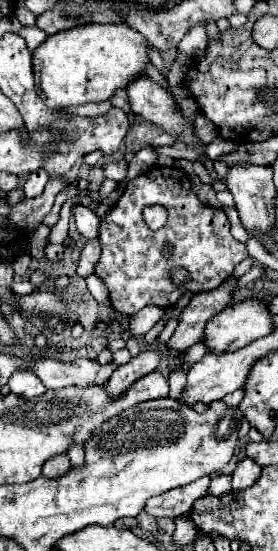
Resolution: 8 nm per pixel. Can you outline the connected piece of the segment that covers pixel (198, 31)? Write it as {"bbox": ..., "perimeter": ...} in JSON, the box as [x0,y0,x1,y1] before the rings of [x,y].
{"bbox":[178,23,207,59],"perimeter":[[[204,23],[195,25],[178,44],[178,50],[186,53],[191,58],[197,59],[205,53],[207,39],[206,25]]]}

